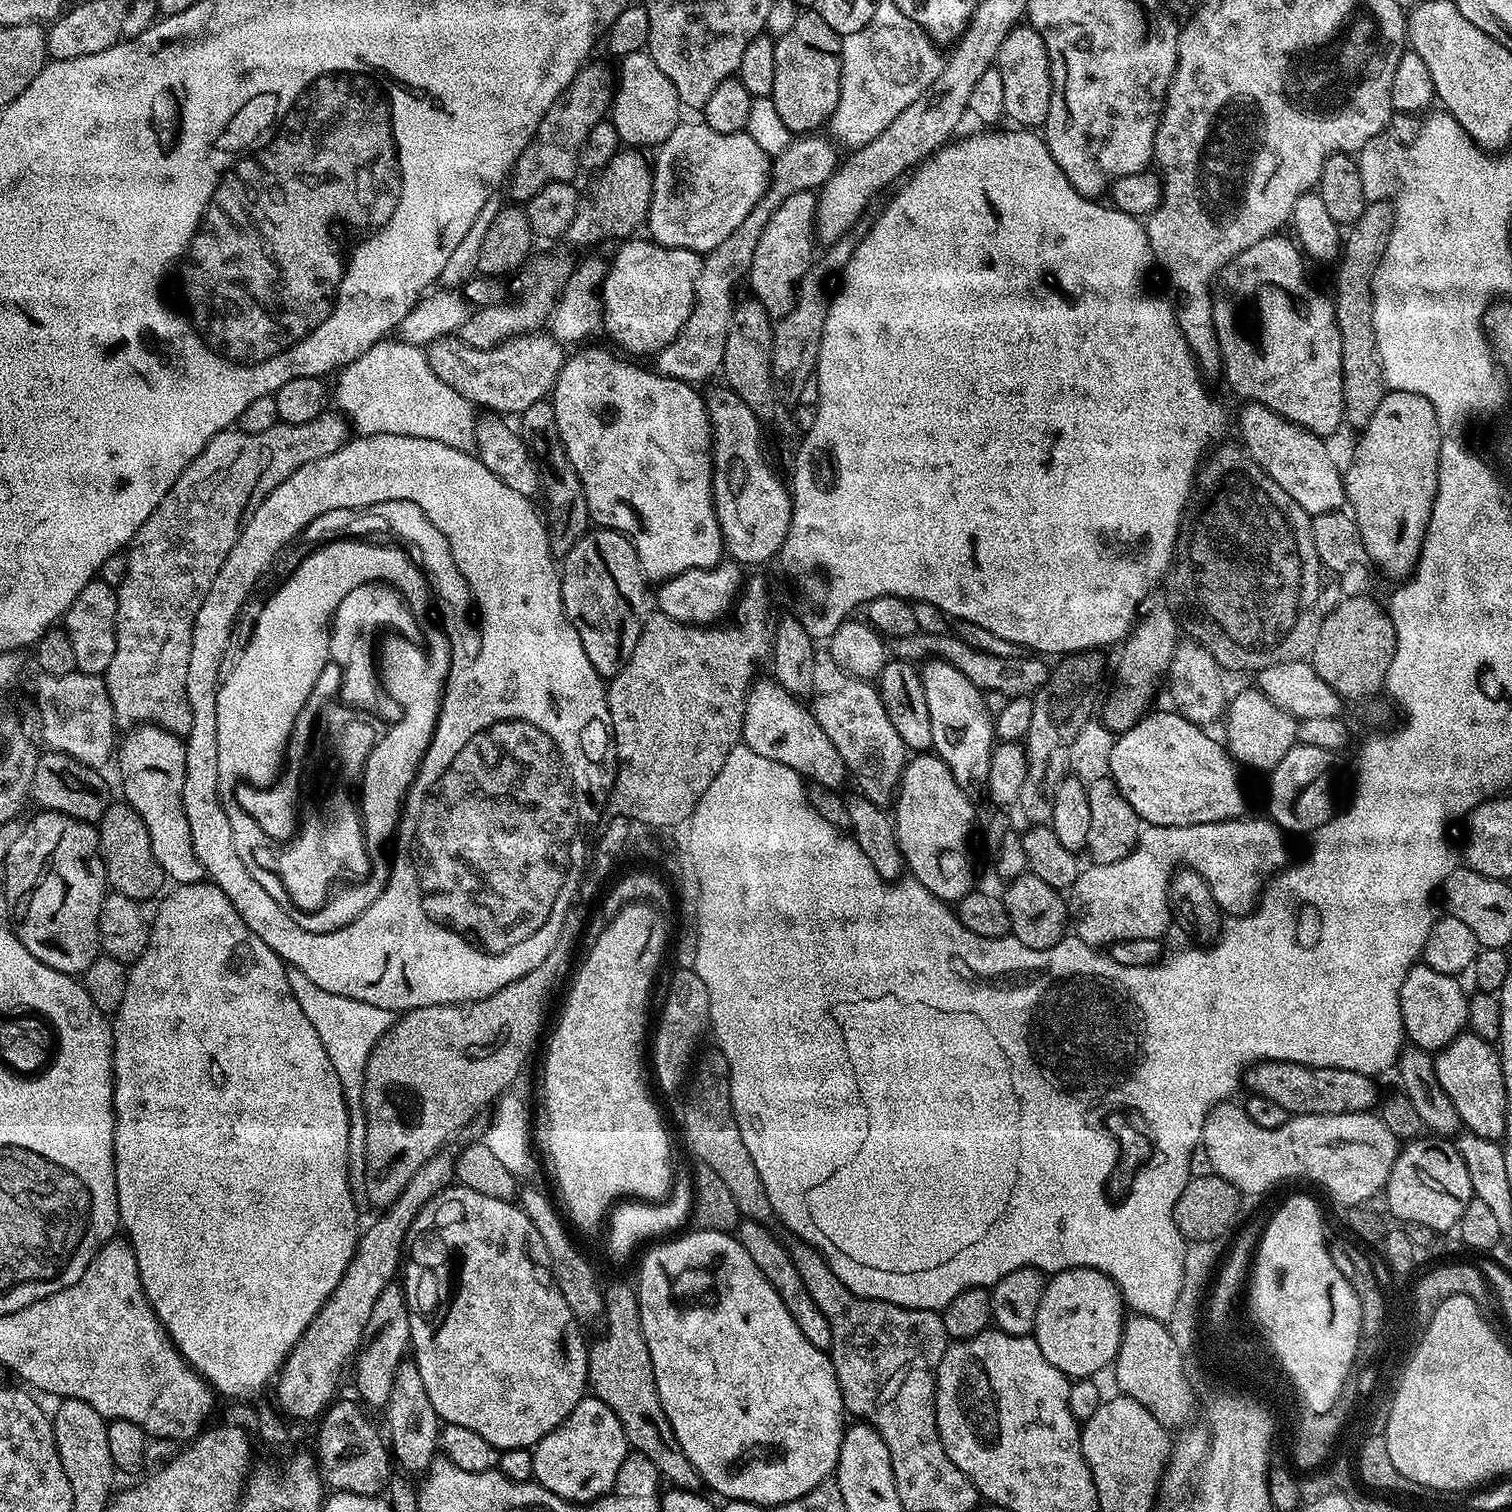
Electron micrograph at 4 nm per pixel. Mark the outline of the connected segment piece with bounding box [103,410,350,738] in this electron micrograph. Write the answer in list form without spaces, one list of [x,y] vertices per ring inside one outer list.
[[[325,410],[318,418],[301,424],[281,422],[270,426],[270,430],[263,434],[225,430],[192,459],[174,486],[170,486],[160,505],[136,531],[126,552],[128,565],[125,578],[116,593],[114,658],[110,658],[110,666],[103,677],[108,691],[108,705],[112,707],[112,719],[117,729],[128,730],[141,724],[156,724],[175,736],[188,737],[190,722],[194,722],[190,715],[190,702],[186,699],[186,674],[190,667],[194,618],[206,594],[210,594],[210,586],[214,578],[218,578],[222,562],[226,562],[230,550],[234,550],[234,542],[240,536],[240,529],[250,509],[262,503],[275,488],[282,486],[282,482],[286,482],[294,470],[318,458],[326,458],[326,454],[334,454],[334,450],[347,444],[349,439],[350,424],[336,410]]]

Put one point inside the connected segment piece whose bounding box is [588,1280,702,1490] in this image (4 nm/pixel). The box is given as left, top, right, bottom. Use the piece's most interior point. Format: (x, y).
(620, 1373)

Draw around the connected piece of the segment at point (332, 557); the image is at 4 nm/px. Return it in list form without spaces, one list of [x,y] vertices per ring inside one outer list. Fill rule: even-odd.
[[[341,538],[316,549],[314,558],[306,556],[304,560],[326,560],[328,564],[322,570],[318,568],[318,572],[299,572],[293,567],[289,580],[265,602],[260,617],[255,617],[252,637],[248,639],[244,651],[235,657],[236,665],[229,672],[227,669],[226,675],[221,679],[218,702],[215,703],[215,718],[218,725],[218,776],[222,788],[235,787],[239,782],[266,787],[278,778],[285,761],[286,747],[295,718],[313,690],[319,672],[330,660],[330,609],[342,600],[345,593],[353,589],[353,585],[366,581],[368,576],[387,577],[388,582],[406,594],[416,618],[422,617],[423,612],[427,610],[428,596],[430,600],[428,581],[416,563],[409,558],[408,553],[399,546],[387,548],[384,544],[368,543],[372,542],[365,542],[360,538]]]

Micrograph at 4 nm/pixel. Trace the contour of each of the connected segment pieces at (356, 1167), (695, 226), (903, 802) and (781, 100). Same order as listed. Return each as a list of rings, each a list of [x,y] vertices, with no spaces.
[[[298,966],[286,967],[286,982],[290,982],[290,994],[294,994],[302,1014],[306,1014],[310,1026],[318,1033],[326,1054],[330,1054],[330,1066],[338,1074],[344,1091],[344,1101],[348,1103],[348,1185],[352,1191],[352,1201],[357,1209],[369,1207],[366,1190],[366,1114],[364,1113],[364,1071],[368,1065],[374,1046],[396,1023],[397,1013],[382,1006],[370,1006],[370,1002],[358,1002],[342,994],[330,994],[322,986],[306,978]]]
[[[681,122],[674,134],[670,134],[670,138],[666,138],[666,142],[655,149],[656,164],[651,165],[652,197],[646,219],[647,235],[654,243],[707,254],[718,246],[718,242],[722,242],[722,238],[726,238],[726,234],[739,226],[750,210],[754,210],[768,188],[770,156],[764,153],[763,146],[750,133],[745,130],[718,134],[718,130],[710,130],[710,126],[703,122]]]
[[[916,754],[911,757],[904,765],[904,773],[900,776],[900,786],[896,789],[894,797],[894,823],[896,826],[896,837],[900,843],[900,849],[904,855],[904,862],[907,871],[911,873],[915,880],[922,886],[926,886],[926,890],[930,890],[939,900],[945,902],[955,902],[965,896],[966,893],[973,891],[972,884],[972,827],[976,824],[976,810],[972,806],[972,800],[968,797],[969,793],[958,782],[954,782],[954,774],[950,774],[950,770],[946,766],[946,762],[942,762],[940,757],[935,754]]]
[[[818,10],[801,11],[798,22],[787,34],[776,40],[774,50],[774,90],[770,97],[772,108],[780,119],[780,124],[792,134],[812,134],[823,129],[832,119],[834,110],[840,101],[840,45],[842,37],[830,26],[826,26],[826,18]]]

